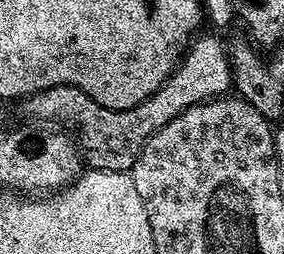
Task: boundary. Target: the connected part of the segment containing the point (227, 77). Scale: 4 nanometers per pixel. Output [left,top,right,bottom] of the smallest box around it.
[24,34,232,171]

